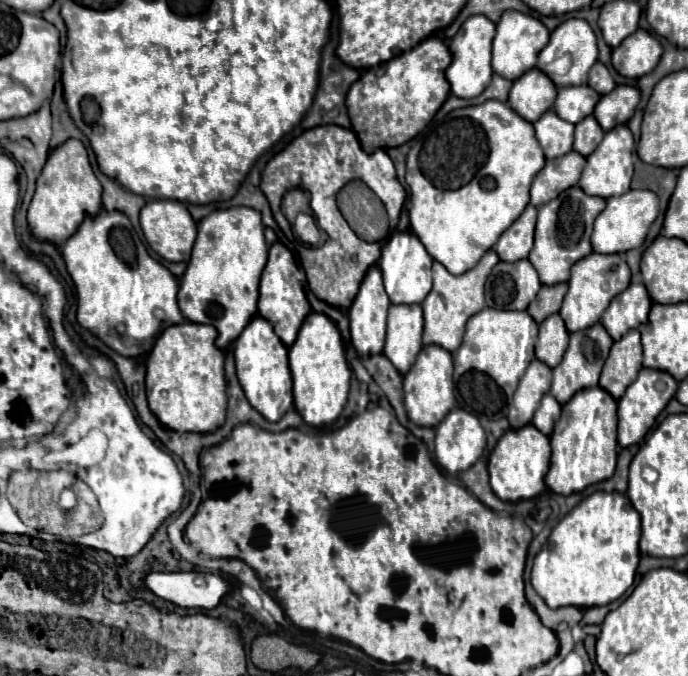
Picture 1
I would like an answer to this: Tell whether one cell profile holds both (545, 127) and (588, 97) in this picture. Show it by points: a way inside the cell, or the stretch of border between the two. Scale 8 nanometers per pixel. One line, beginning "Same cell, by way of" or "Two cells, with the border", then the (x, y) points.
Two cells, with the border (553, 109), (556, 111), (556, 114), (558, 114), (558, 116), (562, 118), (562, 120), (565, 120), (566, 122), (570, 122), (570, 124), (575, 125)

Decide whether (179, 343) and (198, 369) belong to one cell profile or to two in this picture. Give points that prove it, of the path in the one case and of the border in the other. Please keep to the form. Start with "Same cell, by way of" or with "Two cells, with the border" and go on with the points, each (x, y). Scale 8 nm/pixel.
Same cell, by way of (199, 363)

